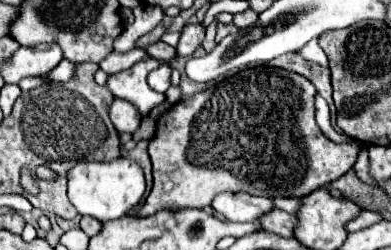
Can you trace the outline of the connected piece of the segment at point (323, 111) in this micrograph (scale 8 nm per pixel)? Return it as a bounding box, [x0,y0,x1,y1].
[315,94,345,142]

